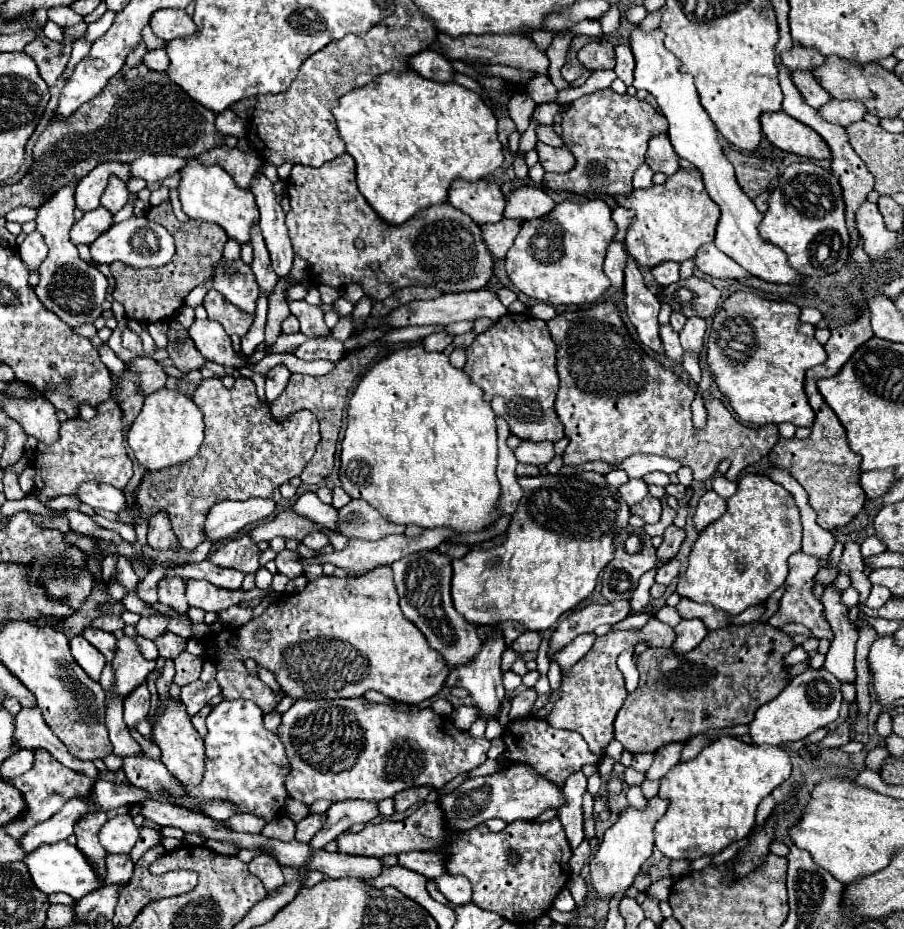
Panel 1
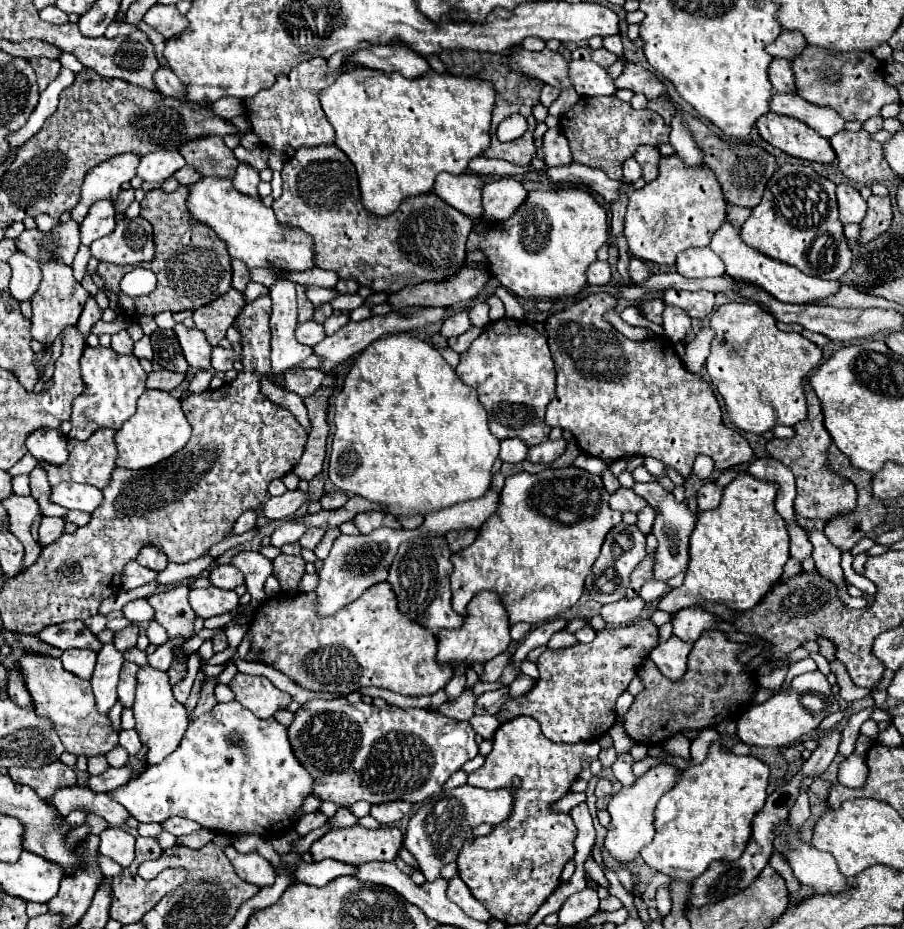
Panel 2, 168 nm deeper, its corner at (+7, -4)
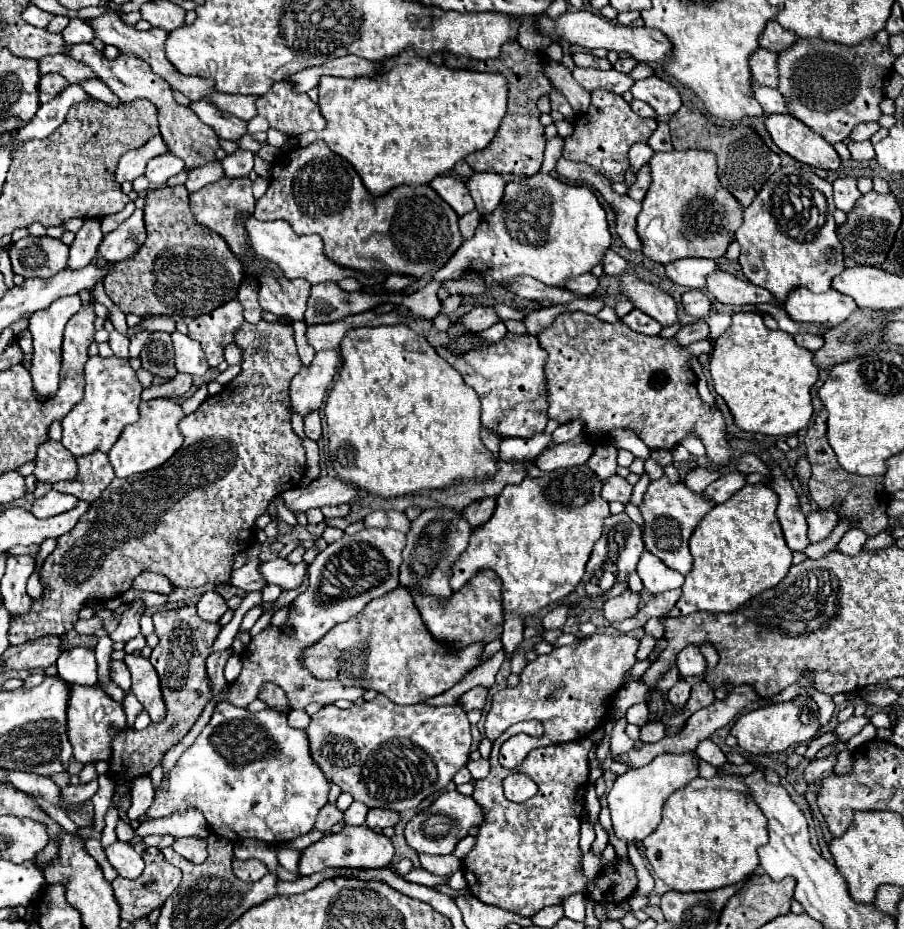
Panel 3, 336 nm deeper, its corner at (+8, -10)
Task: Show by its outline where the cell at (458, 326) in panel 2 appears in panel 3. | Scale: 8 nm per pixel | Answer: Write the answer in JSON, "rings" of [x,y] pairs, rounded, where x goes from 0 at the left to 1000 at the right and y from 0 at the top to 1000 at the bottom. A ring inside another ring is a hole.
{"rings":[[[528,329],[528,332],[523,332],[521,336],[517,336],[510,347],[514,349],[514,355],[532,357],[532,355],[543,353],[543,351],[550,349],[552,344],[554,344],[554,342],[550,340],[550,336],[548,336],[545,329]]]}

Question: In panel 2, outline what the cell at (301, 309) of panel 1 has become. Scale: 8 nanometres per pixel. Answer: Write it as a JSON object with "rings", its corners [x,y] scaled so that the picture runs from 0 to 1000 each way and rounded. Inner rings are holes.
{"rings":[[[330,308],[330,349],[345,344],[347,340],[347,327],[338,321],[336,308]]]}

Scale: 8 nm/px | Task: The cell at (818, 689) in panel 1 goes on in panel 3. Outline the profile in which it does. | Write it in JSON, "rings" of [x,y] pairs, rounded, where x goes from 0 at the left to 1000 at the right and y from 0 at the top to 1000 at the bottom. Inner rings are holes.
{"rings":[[[879,751],[875,756],[862,756],[862,758],[851,758],[842,760],[837,764],[831,764],[826,769],[820,769],[815,777],[809,784],[809,790],[815,794],[817,803],[824,809],[831,812],[855,812],[855,809],[866,809],[873,803],[882,801],[893,801],[902,794],[906,786],[906,775],[904,775],[904,758],[897,751]]]}

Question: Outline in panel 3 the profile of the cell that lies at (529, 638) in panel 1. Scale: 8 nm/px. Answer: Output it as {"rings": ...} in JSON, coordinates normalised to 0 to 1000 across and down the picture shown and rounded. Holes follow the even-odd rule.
{"rings":[[[525,738],[521,741],[519,745],[514,745],[510,751],[508,751],[508,758],[510,762],[514,762],[514,766],[521,766],[521,764],[534,764],[537,758],[539,758],[539,743],[534,738]]]}

